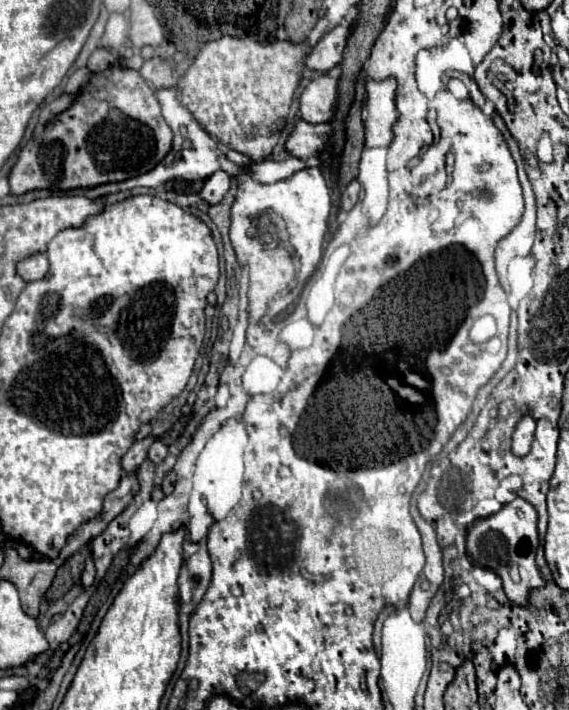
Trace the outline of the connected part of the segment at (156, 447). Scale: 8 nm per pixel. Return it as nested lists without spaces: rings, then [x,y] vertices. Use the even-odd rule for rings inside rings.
[[[156,440],[156,442],[150,446],[150,452],[148,452],[148,460],[152,460],[154,464],[158,464],[158,462],[162,462],[162,460],[166,458],[166,454],[168,454],[168,446],[166,446],[164,442]]]

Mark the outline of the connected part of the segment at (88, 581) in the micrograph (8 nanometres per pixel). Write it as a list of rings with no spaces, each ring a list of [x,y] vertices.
[[[88,558],[88,560],[86,560],[86,566],[84,566],[84,572],[82,572],[82,586],[84,586],[84,588],[90,588],[90,586],[94,584],[94,576],[96,576],[94,560]]]

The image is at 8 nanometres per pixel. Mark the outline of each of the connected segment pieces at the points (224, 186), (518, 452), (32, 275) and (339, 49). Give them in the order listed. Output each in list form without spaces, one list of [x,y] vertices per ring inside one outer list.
[[[218,170],[208,178],[200,196],[210,204],[218,204],[224,198],[224,194],[228,192],[228,188],[230,188],[230,174],[224,170]]]
[[[524,414],[520,418],[520,422],[514,428],[514,436],[512,436],[512,452],[514,456],[522,458],[530,454],[532,448],[532,440],[534,440],[534,430],[536,430],[536,420],[532,414]]]
[[[34,254],[34,256],[26,258],[26,260],[22,260],[16,268],[18,268],[18,274],[26,282],[42,280],[48,274],[48,258],[46,258],[46,254]]]
[[[336,26],[332,28],[310,52],[306,58],[306,66],[314,72],[330,72],[334,66],[342,62],[342,54],[346,48],[346,40],[350,36],[348,26]]]

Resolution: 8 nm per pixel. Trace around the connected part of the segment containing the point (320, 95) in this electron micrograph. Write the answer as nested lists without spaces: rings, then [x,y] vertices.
[[[328,74],[314,78],[300,96],[302,118],[310,124],[328,122],[334,116],[336,104],[338,104],[338,78]]]

